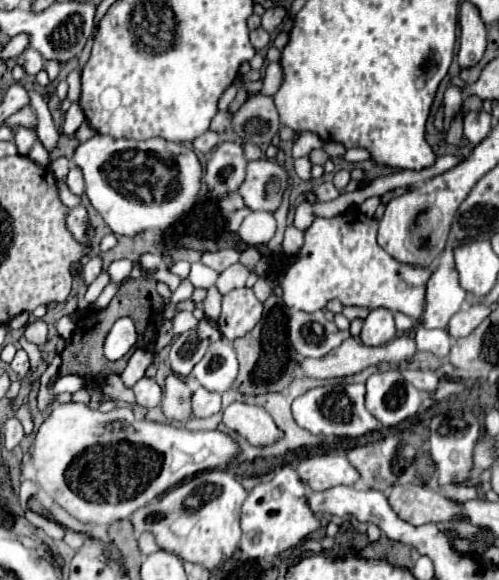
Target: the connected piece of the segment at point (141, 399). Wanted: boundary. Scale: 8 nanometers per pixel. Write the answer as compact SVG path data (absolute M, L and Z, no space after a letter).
M146 376L140 378L132 390L134 390L136 402L144 408L156 408L162 402L162 388L152 378L146 378Z

